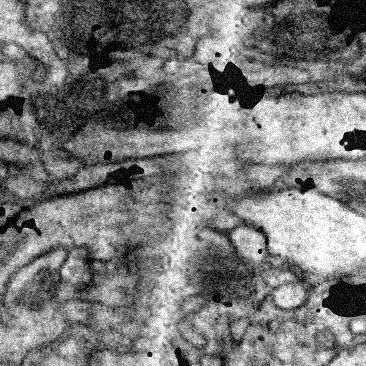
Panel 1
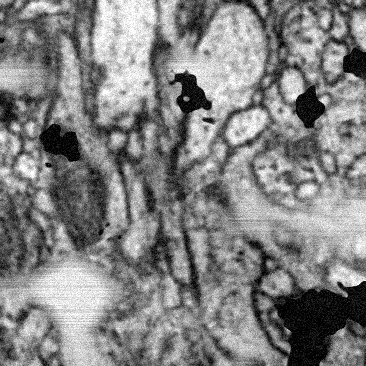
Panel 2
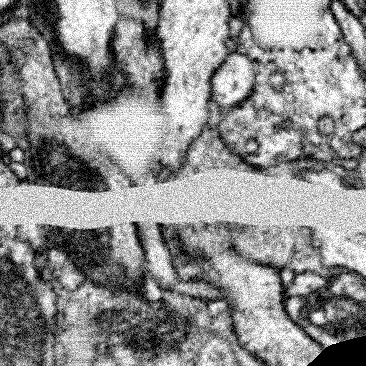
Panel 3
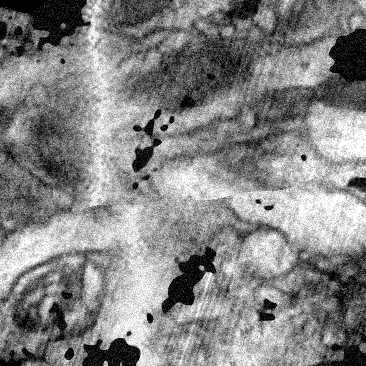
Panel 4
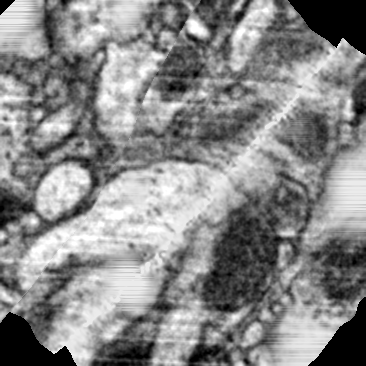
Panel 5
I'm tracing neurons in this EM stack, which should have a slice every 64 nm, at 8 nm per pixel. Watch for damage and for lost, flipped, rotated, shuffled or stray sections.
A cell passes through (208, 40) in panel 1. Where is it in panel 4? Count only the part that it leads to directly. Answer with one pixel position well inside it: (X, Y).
(174, 43)

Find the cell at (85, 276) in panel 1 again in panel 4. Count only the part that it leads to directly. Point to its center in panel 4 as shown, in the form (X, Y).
(93, 283)

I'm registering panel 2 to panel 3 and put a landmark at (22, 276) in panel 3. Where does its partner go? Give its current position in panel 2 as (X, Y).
(10, 201)

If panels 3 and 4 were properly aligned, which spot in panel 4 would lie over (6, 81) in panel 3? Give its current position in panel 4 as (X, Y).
(292, 39)

